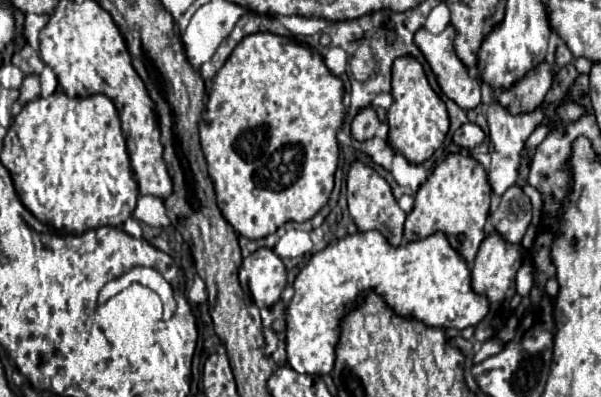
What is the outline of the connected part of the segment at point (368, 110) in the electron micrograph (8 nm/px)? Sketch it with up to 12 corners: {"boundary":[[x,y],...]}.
{"boundary":[[361,107],[351,133],[363,141],[375,135],[379,119],[373,107]]}

